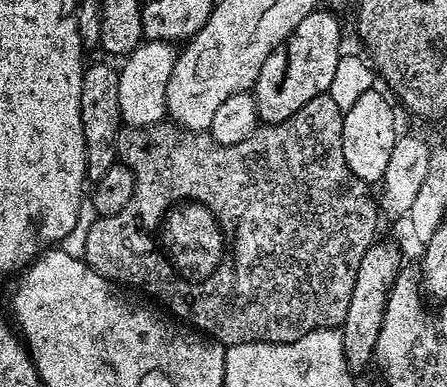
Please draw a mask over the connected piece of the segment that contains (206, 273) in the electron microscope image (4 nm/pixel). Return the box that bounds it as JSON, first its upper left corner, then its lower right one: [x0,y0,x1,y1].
[84,93,380,347]

